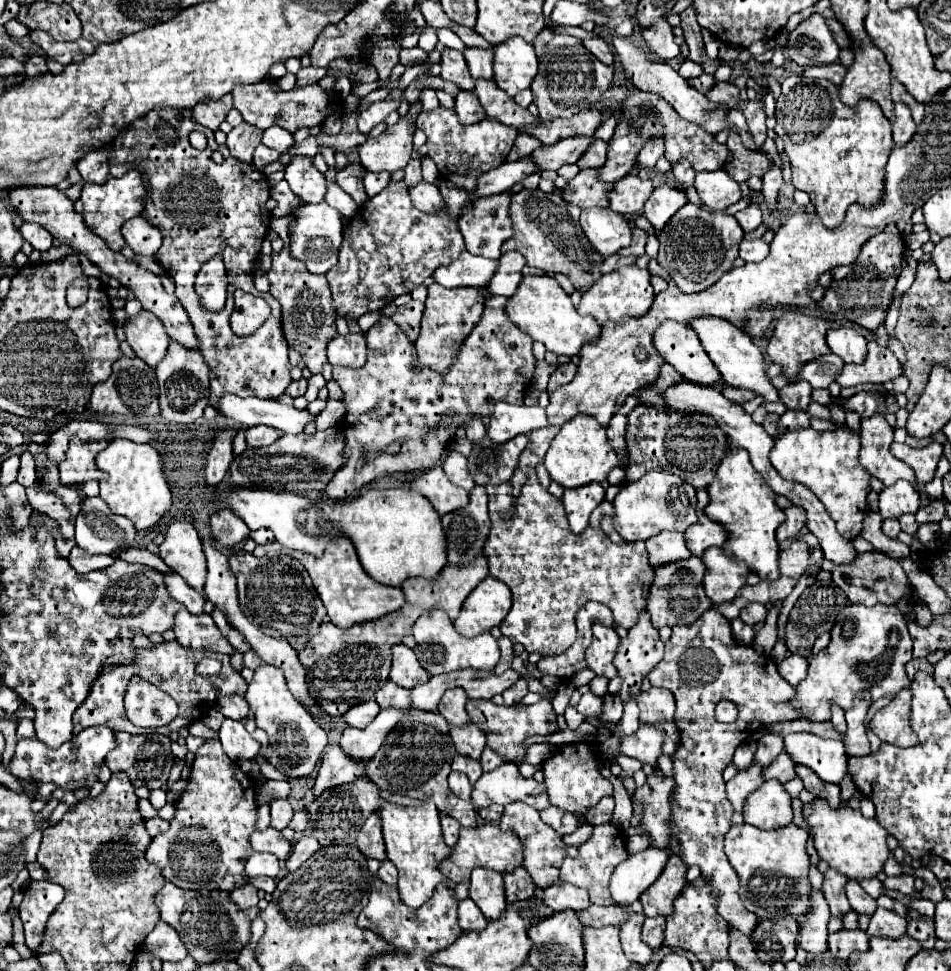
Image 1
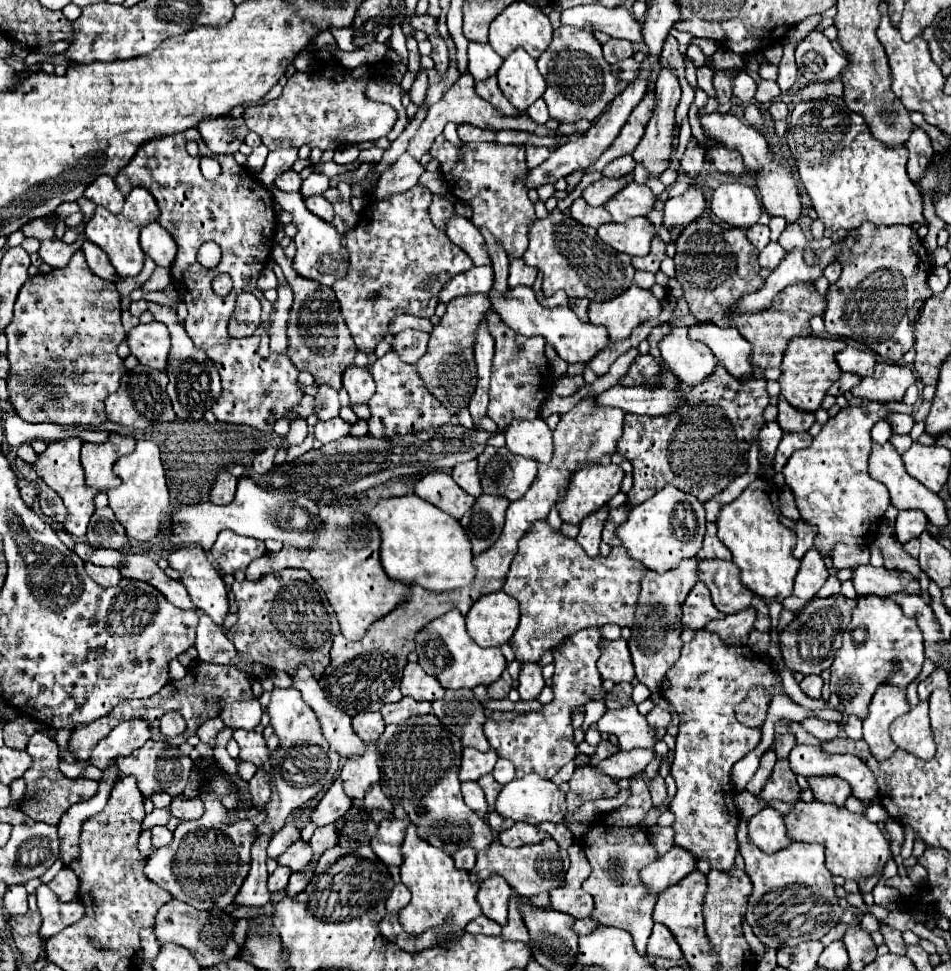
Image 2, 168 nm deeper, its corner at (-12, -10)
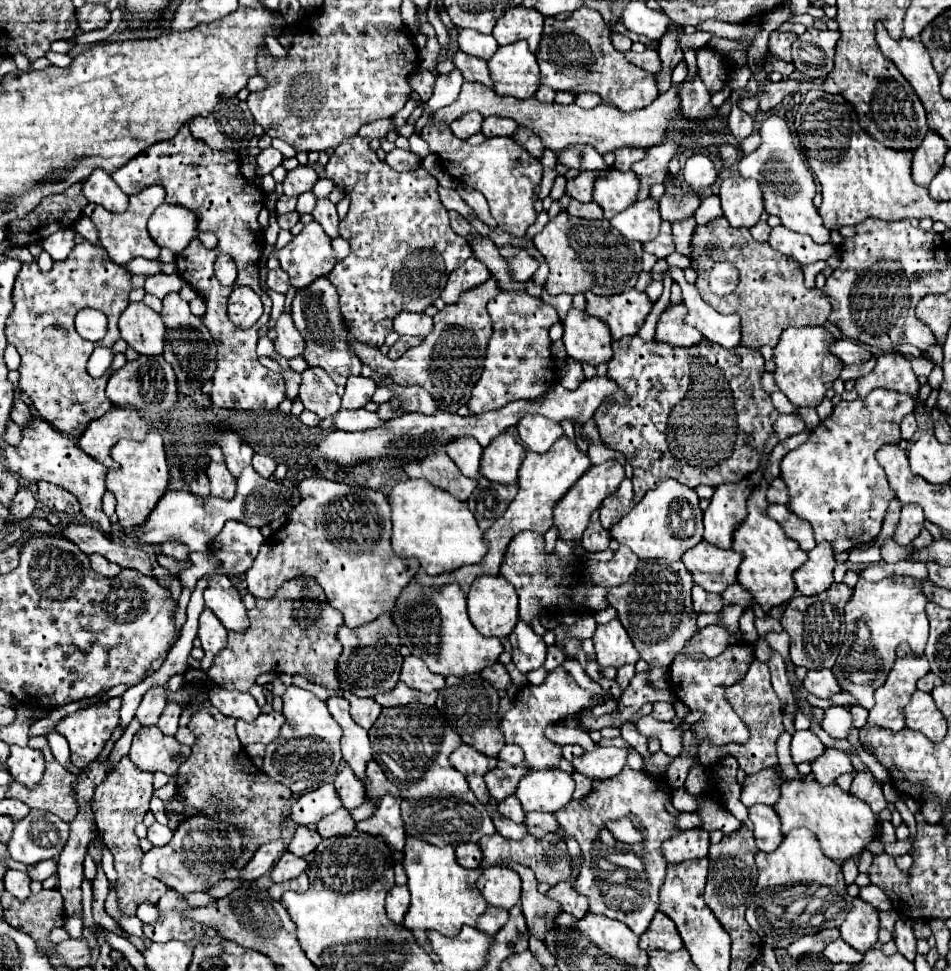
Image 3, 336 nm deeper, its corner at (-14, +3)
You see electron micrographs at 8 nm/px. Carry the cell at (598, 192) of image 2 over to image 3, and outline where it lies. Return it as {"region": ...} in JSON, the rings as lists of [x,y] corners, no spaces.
{"region":[[[583,170],[577,178],[567,182],[567,194],[579,202],[591,202],[593,200],[593,184],[595,178],[603,172],[593,172],[593,170]]]}

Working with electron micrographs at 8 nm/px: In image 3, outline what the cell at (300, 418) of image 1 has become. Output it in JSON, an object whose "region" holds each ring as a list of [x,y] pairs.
{"region":[[[363,408],[359,410],[339,410],[333,414],[333,428],[343,432],[355,432],[355,430],[367,430],[377,428],[383,420],[375,412],[367,412]]]}

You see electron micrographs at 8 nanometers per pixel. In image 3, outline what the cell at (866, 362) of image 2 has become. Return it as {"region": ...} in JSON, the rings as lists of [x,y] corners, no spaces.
{"region":[[[841,338],[831,346],[831,354],[835,354],[843,364],[863,364],[873,358],[867,344],[855,342],[851,338]]]}

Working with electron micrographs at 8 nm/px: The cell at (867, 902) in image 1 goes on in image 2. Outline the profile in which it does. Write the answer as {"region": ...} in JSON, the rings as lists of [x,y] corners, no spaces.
{"region":[[[881,925],[881,933],[883,933],[885,943],[887,943],[887,947],[889,947],[891,953],[895,953],[895,955],[905,955],[905,941],[903,941],[903,937],[901,937],[901,931],[891,929],[891,927],[887,927],[887,925]]]}

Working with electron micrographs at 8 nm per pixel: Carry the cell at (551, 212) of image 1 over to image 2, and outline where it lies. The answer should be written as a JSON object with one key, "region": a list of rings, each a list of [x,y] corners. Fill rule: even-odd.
{"region":[[[561,211],[549,213],[547,219],[539,219],[529,229],[529,249],[523,255],[525,263],[543,271],[543,293],[551,297],[563,289],[567,297],[587,297],[591,301],[609,301],[631,287],[633,265],[631,257],[615,251],[607,243],[601,243],[595,229],[581,227],[569,215]],[[577,261],[577,263],[575,263]]]}

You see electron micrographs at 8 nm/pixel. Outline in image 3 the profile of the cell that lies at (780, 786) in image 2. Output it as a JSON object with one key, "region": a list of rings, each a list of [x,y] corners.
{"region":[[[777,768],[761,770],[759,774],[747,776],[741,788],[741,802],[749,808],[753,804],[773,806],[779,800],[779,788],[785,782],[783,774]]]}

